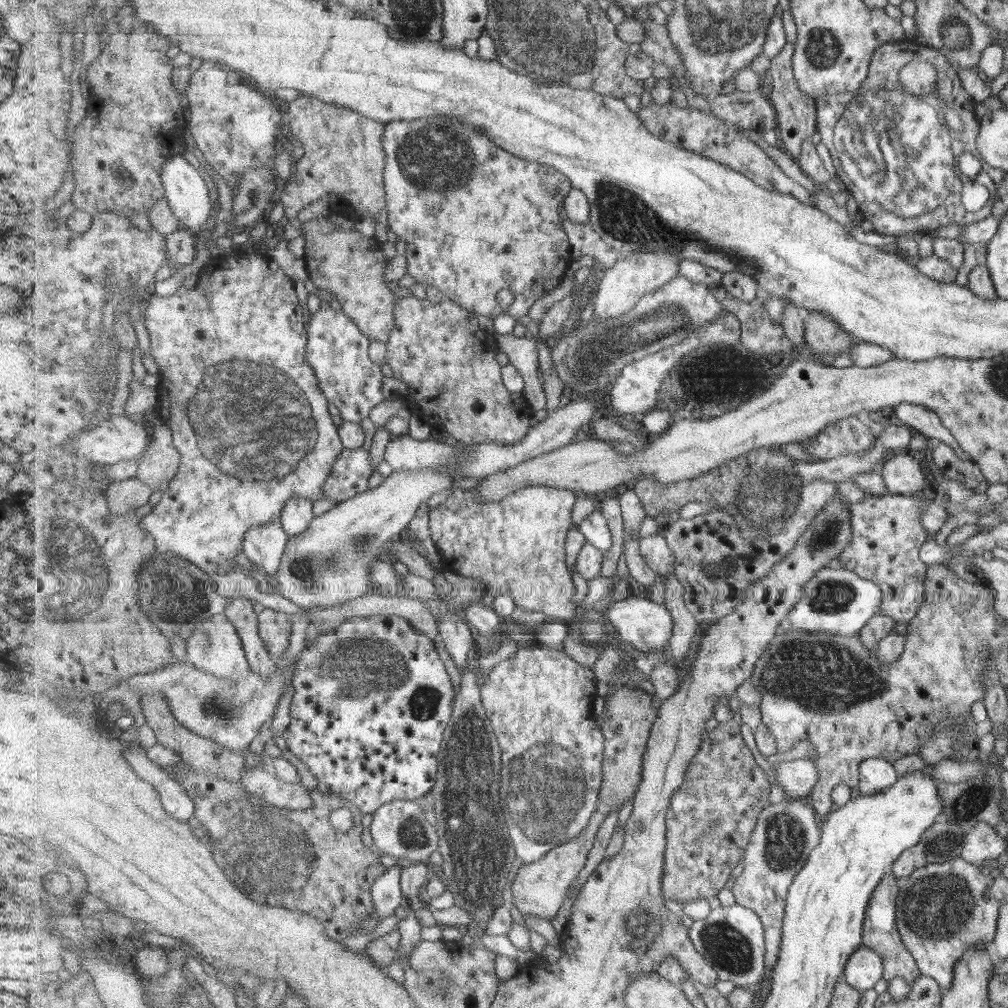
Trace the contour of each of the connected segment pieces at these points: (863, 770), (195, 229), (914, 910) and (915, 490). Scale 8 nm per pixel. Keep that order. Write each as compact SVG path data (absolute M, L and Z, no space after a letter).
M871 758L860 764L859 794L873 795L895 783L897 772L883 758Z
M177 155L165 161L165 165L163 165L163 169L160 169L160 172L160 178L164 184L164 194L182 228L194 234L200 234L203 225L209 218L209 212L211 212L211 196L209 196L207 182L201 178L199 169L195 168L191 162L187 162L187 158L184 158L183 155Z
M961 857L943 863L929 863L908 877L897 878L896 928L901 942L911 953L921 974L930 976L941 988L949 988L953 967L973 946L990 949L996 932L999 902L985 894L991 878L975 878L975 866Z
M892 455L880 463L878 471L883 477L887 494L919 495L930 485L926 470L909 455Z

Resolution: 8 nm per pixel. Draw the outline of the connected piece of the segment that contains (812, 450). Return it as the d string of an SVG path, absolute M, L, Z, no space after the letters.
M855 415L827 426L819 436L803 440L801 446L815 460L821 461L871 449L875 439L877 436L871 434L866 417Z

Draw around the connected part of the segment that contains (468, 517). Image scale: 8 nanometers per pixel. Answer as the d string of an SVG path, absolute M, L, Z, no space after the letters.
M535 486L509 494L503 500L481 502L476 487L466 490L453 488L444 501L429 512L431 538L441 556L441 571L457 571L466 577L475 577L487 583L492 596L507 594L517 606L525 606L527 612L537 611L549 620L573 623L579 615L579 607L571 601L575 584L565 562L565 540L573 525L573 506L580 496L575 490Z

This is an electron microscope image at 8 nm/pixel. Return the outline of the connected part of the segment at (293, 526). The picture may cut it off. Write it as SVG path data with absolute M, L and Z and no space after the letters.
M305 497L291 498L280 516L285 532L291 538L309 530L315 517L312 501Z

